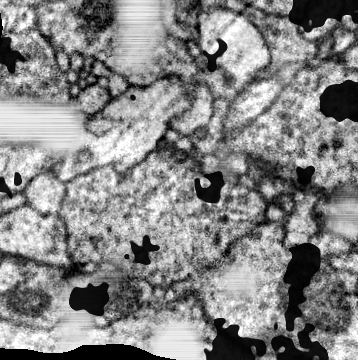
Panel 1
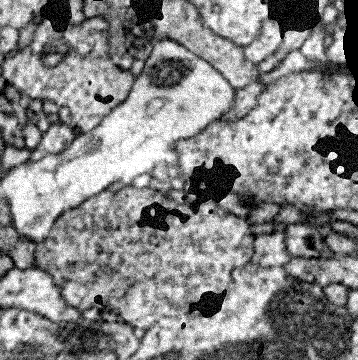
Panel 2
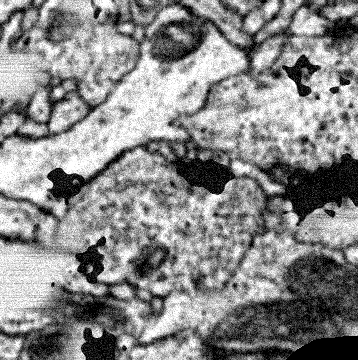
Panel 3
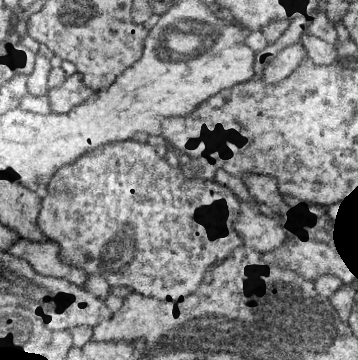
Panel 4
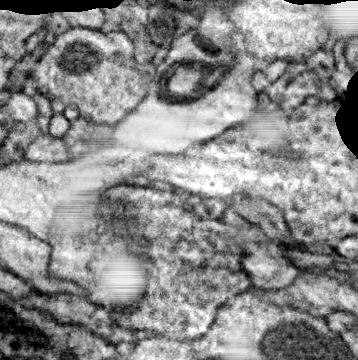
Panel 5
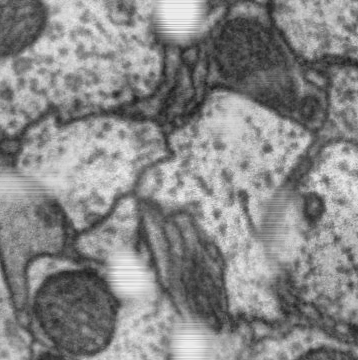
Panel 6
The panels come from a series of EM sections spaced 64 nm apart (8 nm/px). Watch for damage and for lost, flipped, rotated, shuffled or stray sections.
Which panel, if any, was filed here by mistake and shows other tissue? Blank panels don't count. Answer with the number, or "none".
6

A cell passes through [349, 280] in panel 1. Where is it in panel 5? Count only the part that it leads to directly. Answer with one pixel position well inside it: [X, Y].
[342, 321]

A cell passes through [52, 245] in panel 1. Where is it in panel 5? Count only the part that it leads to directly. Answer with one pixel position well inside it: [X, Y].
[67, 308]

